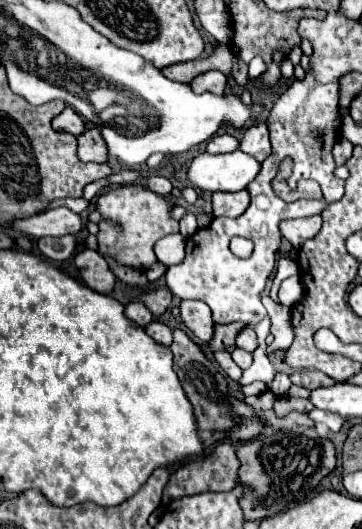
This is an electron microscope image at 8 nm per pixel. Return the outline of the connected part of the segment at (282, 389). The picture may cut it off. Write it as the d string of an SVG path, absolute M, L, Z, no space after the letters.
M275 373L273 381L271 381L271 383L267 383L267 389L269 389L271 393L281 395L281 397L283 397L283 395L287 395L289 387L291 387L291 379L289 379L289 375L287 375L287 373Z

